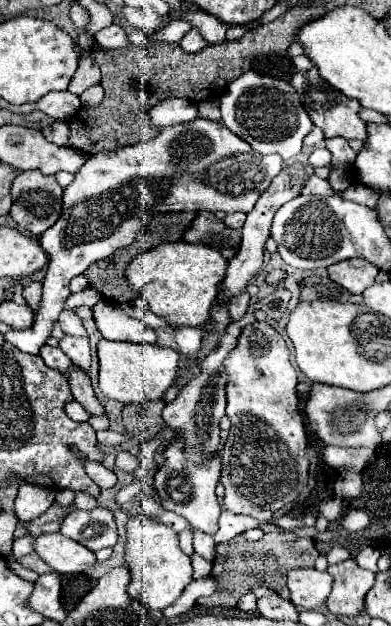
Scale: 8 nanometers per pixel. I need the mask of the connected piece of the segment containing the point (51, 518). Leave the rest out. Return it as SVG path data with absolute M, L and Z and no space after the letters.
M54 502L50 506L50 510L46 510L42 516L38 516L36 520L32 520L28 524L28 532L32 536L42 536L46 532L58 532L62 526L62 520L74 510L74 502L68 506L60 506L58 502Z

